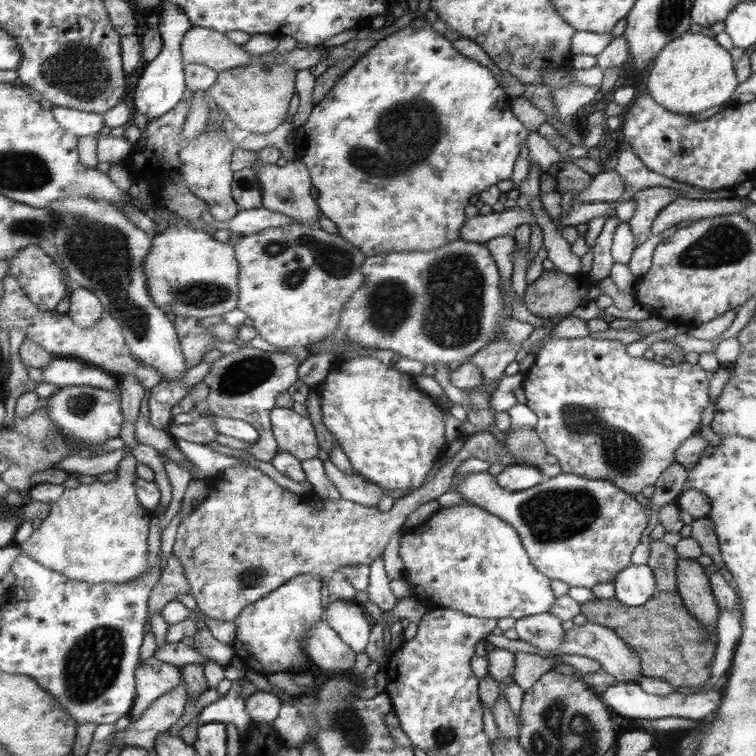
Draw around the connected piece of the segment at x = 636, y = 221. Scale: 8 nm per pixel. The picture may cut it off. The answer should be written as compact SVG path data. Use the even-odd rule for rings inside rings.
M658 185L639 190L633 195L635 212L629 218L627 225L635 239L634 248L644 243L649 237L649 231L658 210L667 206L677 196L679 196L678 191Z

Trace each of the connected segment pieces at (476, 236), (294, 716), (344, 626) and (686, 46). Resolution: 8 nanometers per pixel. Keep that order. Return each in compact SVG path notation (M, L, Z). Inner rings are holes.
M507 207L501 213L475 215L467 218L459 228L459 239L464 242L485 244L499 236L512 236L517 226L532 224L533 217L530 208Z
M281 701L278 716L271 724L277 730L278 738L285 747L296 748L300 742L310 739L307 725L301 719L297 708L289 702Z
M333 600L325 606L324 622L353 652L364 652L363 648L369 636L369 624L363 618L363 612L359 606L345 600Z
M687 30L662 46L647 74L647 92L658 106L672 114L693 116L713 106L725 104L738 86L733 59L717 41L702 33Z

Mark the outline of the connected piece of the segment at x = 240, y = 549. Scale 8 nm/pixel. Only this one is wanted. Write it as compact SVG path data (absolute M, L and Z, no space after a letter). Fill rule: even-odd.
M487 430L476 431L473 435L464 436L464 439L463 447L433 475L433 479L421 484L414 492L394 499L391 509L383 512L376 507L361 506L341 497L336 500L323 500L321 507L313 508L305 504L305 497L280 487L259 469L243 464L229 466L207 479L207 495L197 508L179 523L172 546L172 554L181 563L183 577L187 580L189 595L197 605L197 612L213 620L231 622L243 608L265 598L294 577L307 573L327 580L331 573L341 567L351 564L369 566L378 556L382 556L388 540L398 532L404 519L415 508L450 490L454 468L462 460L472 456L495 464L499 463L498 455L508 454L504 442L495 439Z

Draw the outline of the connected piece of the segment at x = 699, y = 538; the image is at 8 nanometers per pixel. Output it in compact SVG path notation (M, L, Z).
M706 517L693 519L689 524L691 527L689 537L693 538L701 549L702 554L707 554L712 559L712 565L717 567L717 571L727 584L734 584L734 580L725 568L725 564L720 556L717 534L714 531L714 524Z

